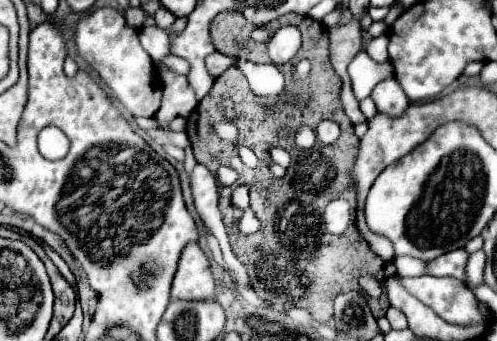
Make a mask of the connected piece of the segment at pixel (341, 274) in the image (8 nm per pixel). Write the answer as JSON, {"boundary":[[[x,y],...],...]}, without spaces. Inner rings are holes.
{"boundary":[[[299,16],[299,30],[303,34],[303,46],[297,56],[303,56],[311,62],[311,76],[299,88],[299,96],[305,94],[311,98],[309,112],[301,112],[299,108],[295,108],[293,116],[280,116],[272,112],[271,106],[281,100],[255,96],[245,76],[233,65],[215,79],[211,92],[187,118],[187,134],[193,138],[193,144],[195,140],[203,144],[203,152],[197,150],[197,146],[193,146],[193,150],[197,158],[203,156],[203,164],[209,170],[215,170],[215,164],[231,166],[239,174],[235,186],[247,184],[251,188],[251,208],[263,228],[253,236],[243,236],[239,232],[229,234],[229,242],[237,258],[247,266],[251,286],[257,296],[271,302],[273,310],[283,312],[297,306],[309,310],[317,320],[325,322],[333,316],[335,294],[339,294],[341,290],[357,290],[359,276],[373,274],[377,280],[383,282],[383,262],[369,250],[367,242],[363,242],[355,224],[349,224],[347,232],[343,232],[341,236],[331,234],[323,224],[323,210],[331,200],[355,198],[351,168],[357,156],[359,138],[355,136],[353,124],[339,102],[341,82],[329,64],[327,28],[309,16]],[[225,100],[233,100],[233,121],[236,119],[235,126],[239,131],[241,144],[249,146],[257,154],[257,168],[247,168],[237,156],[235,146],[219,140],[213,128],[209,128],[209,124],[215,120],[215,104],[223,106]],[[267,104],[270,109],[263,110],[263,106]],[[299,118],[303,118],[303,122],[309,122],[311,126],[317,126],[321,120],[333,120],[341,126],[341,136],[335,144],[327,146],[317,142],[311,150],[301,150],[293,144],[291,136],[281,138],[277,134],[277,128],[295,126]],[[273,144],[281,144],[291,154],[291,166],[283,178],[275,178],[269,172],[269,146]]]}

